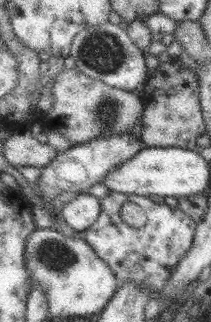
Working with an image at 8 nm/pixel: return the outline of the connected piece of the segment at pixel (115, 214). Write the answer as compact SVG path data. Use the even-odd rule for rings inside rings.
M109 192L98 202L100 212L97 219L84 229L81 234L82 240L114 273L118 286L125 281L132 281L144 285L153 299L160 299L167 283L166 279L191 247L194 238L194 221L183 210L171 207L170 202L154 203L147 196ZM126 203L138 205L147 216L141 227L131 227L121 219L120 209Z

